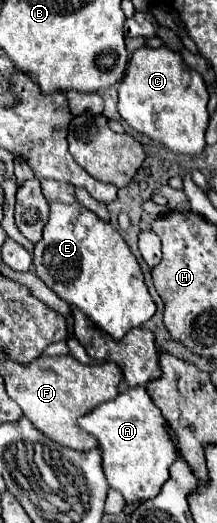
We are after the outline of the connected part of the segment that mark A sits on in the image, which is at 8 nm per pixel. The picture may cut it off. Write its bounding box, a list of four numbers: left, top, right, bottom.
[78,387,178,503]

